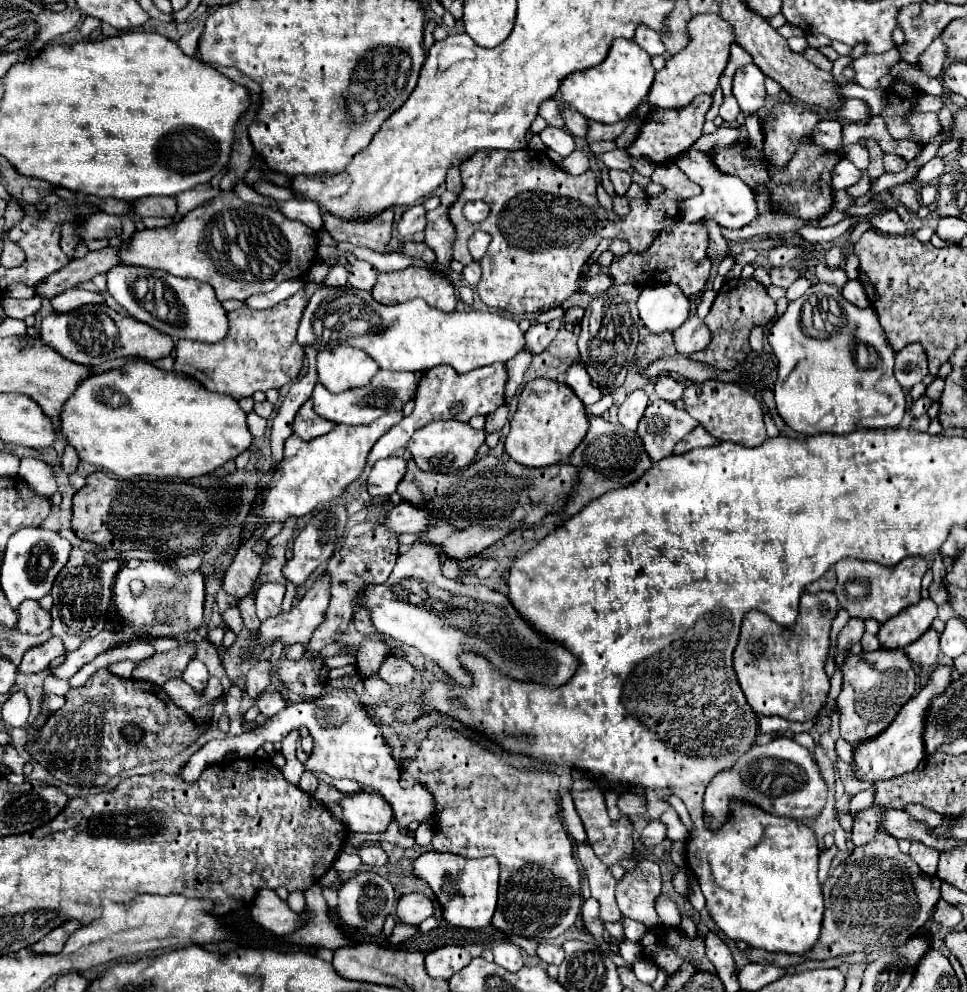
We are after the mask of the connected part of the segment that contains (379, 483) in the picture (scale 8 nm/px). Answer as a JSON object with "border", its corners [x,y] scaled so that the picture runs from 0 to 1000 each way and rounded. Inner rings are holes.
{"border":[[[416,461],[393,463],[385,471],[385,477],[381,481],[381,497],[387,501],[405,499],[418,479],[420,479],[420,463]]]}

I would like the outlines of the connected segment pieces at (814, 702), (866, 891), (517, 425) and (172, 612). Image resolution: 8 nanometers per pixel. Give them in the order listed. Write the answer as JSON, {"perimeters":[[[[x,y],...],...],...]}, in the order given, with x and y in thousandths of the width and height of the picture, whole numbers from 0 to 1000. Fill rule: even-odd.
{"perimeters":[[[[848,596],[827,602],[827,620],[821,630],[805,630],[788,616],[774,616],[759,656],[763,689],[784,721],[807,721],[817,727],[842,725],[856,701],[858,684],[852,676],[858,656],[858,632],[867,618],[862,598]]],[[[910,834],[900,850],[883,854],[877,866],[854,886],[850,894],[854,912],[850,939],[840,957],[829,963],[774,957],[769,963],[782,971],[817,975],[831,969],[854,969],[883,961],[906,963],[922,959],[960,930],[962,920],[972,906],[972,890],[953,890],[953,884],[956,880],[947,872],[939,870],[937,874],[937,862],[933,862],[929,848]]],[[[552,382],[544,386],[536,412],[527,424],[527,436],[521,445],[523,457],[546,471],[567,471],[571,467],[585,467],[596,449],[608,434],[608,418],[604,406],[587,392],[587,388],[571,382]]],[[[147,566],[143,572],[134,574],[126,570],[120,580],[118,588],[118,610],[120,610],[120,632],[101,638],[95,644],[89,644],[79,656],[70,656],[68,664],[52,672],[54,680],[60,684],[72,684],[85,670],[93,668],[97,662],[124,652],[132,650],[139,644],[163,644],[163,642],[184,642],[190,638],[205,636],[211,630],[211,606],[213,606],[213,590],[211,590],[211,576],[205,572],[194,580],[182,576],[174,566]],[[143,584],[149,588],[147,598],[137,598],[134,588]]]]}

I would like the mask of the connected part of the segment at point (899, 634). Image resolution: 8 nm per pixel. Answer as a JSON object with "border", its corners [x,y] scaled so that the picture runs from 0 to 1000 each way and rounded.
{"border":[[[953,604],[951,608],[935,614],[927,622],[920,622],[910,630],[908,646],[914,654],[933,654],[947,644],[964,630],[968,624],[968,608],[964,604]]]}

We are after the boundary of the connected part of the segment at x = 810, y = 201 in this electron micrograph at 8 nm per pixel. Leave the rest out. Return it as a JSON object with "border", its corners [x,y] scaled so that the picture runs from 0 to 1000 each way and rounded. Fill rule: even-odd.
{"border":[[[829,138],[823,156],[815,166],[805,168],[790,158],[778,160],[769,154],[774,148],[774,140],[759,144],[757,148],[749,148],[743,154],[736,154],[736,164],[745,174],[765,178],[776,191],[790,191],[790,197],[800,215],[815,215],[829,223],[848,223],[862,209],[862,191],[860,191],[860,170],[867,166],[871,156],[867,152],[854,152],[842,144],[840,138]]]}

